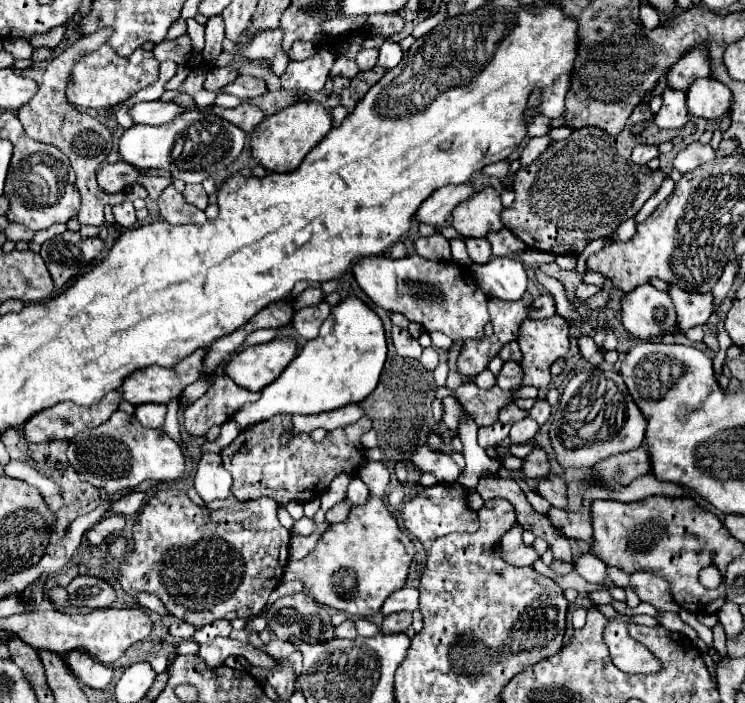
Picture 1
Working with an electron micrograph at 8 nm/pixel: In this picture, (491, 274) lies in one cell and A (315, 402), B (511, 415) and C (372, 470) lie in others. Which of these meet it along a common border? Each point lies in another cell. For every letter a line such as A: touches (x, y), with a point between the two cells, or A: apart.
A: apart
B: apart
C: apart

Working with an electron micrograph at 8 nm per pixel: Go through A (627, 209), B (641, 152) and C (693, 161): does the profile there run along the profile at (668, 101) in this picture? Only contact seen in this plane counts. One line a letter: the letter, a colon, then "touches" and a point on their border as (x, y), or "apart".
A: touches (667, 128)
B: apart
C: apart

